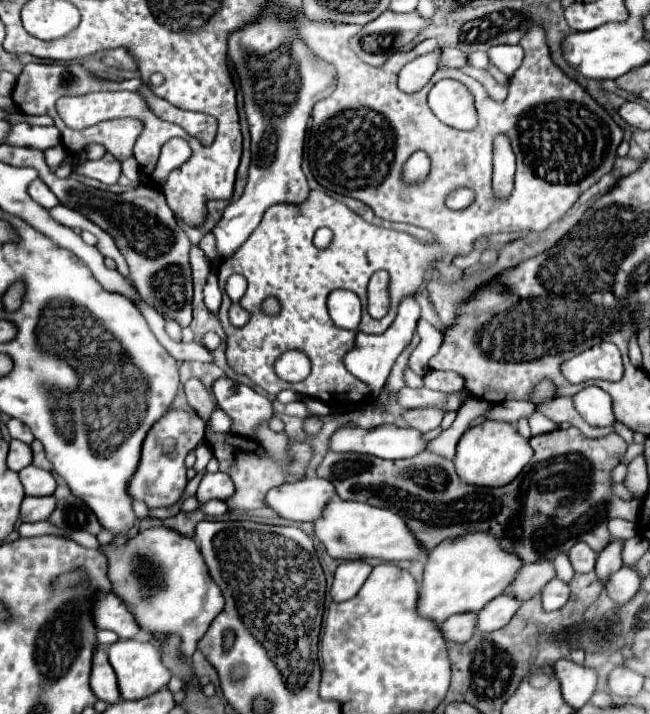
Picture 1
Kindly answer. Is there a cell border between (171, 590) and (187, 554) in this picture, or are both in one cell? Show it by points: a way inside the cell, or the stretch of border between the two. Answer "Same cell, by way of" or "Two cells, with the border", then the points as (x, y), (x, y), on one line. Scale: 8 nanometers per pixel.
Same cell, by way of (176, 572)

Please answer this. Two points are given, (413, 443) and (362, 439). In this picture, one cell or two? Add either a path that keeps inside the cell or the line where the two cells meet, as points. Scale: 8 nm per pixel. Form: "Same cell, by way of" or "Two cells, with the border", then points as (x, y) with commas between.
Same cell, by way of (388, 438)

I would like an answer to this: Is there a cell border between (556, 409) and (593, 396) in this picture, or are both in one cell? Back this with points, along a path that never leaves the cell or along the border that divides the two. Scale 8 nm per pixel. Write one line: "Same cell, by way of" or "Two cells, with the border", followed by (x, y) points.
Two cells, with the border (572, 397), (577, 412), (581, 414), (582, 419), (585, 420), (587, 424), (590, 424), (595, 428), (602, 428), (608, 425), (613, 425)

